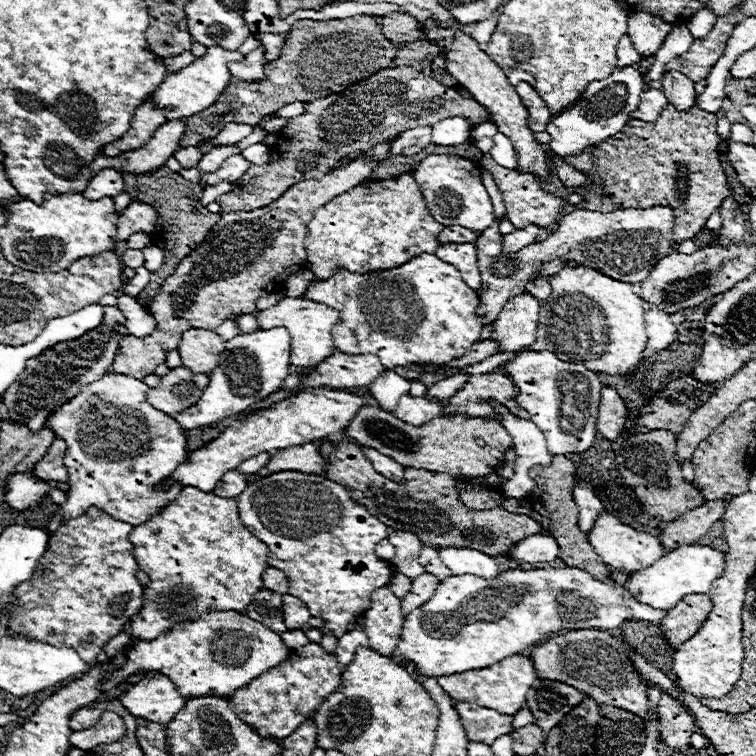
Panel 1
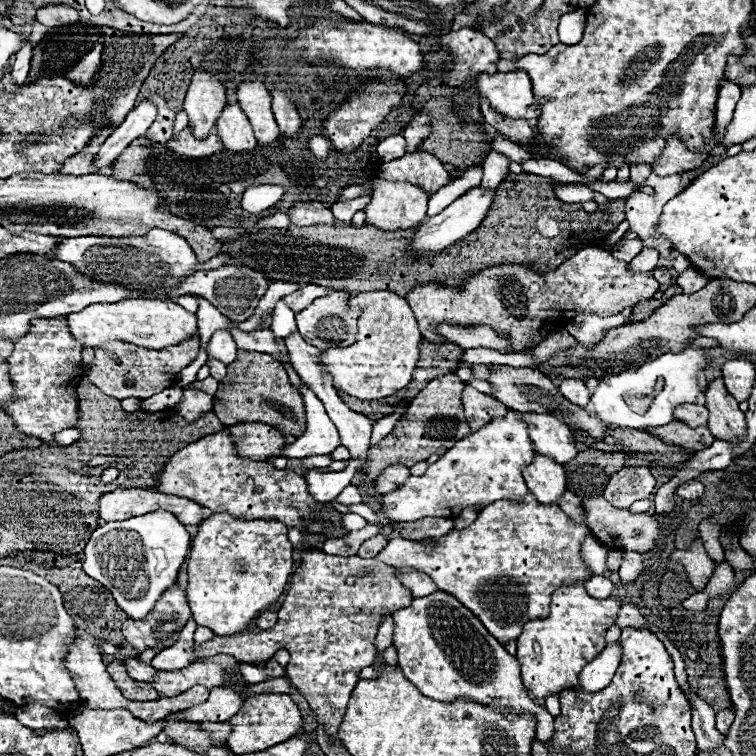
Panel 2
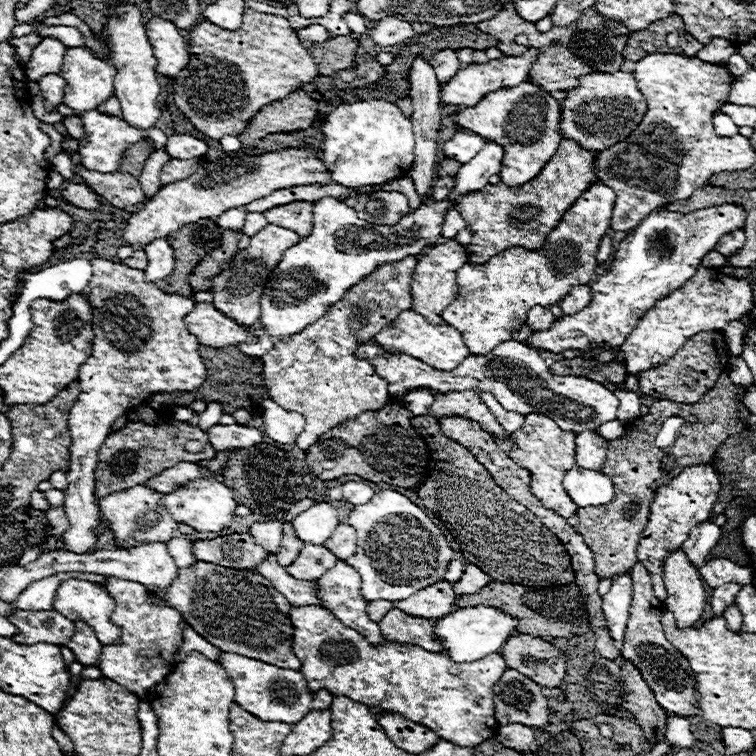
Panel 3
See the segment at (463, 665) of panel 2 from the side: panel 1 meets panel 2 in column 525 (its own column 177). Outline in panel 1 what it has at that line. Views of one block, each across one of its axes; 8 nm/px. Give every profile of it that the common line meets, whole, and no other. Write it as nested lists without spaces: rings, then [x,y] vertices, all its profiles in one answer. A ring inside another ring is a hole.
[[[148,674],[138,684],[130,686],[118,696],[134,718],[148,718],[150,722],[168,724],[178,710],[188,702],[178,694],[176,684],[164,674]]]

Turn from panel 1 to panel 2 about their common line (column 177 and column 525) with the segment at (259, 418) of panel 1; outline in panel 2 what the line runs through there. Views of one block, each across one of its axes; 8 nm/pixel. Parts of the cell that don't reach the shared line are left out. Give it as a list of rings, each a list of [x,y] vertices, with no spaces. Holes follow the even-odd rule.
[[[536,454],[532,466],[524,470],[524,480],[528,490],[536,496],[536,500],[548,506],[556,504],[566,492],[564,468],[552,462],[552,458],[544,458],[540,454]]]

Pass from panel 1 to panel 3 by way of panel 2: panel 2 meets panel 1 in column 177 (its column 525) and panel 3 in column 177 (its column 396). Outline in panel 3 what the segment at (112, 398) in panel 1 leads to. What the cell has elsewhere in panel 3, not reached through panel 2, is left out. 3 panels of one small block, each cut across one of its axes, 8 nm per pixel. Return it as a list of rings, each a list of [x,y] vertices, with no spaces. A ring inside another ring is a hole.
[[[196,478],[196,480],[188,482],[186,486],[180,486],[178,490],[164,494],[160,498],[160,504],[166,506],[166,510],[170,512],[170,516],[176,522],[184,522],[184,524],[196,528],[198,532],[220,532],[220,530],[232,526],[234,510],[238,506],[234,502],[230,488],[214,478]]]

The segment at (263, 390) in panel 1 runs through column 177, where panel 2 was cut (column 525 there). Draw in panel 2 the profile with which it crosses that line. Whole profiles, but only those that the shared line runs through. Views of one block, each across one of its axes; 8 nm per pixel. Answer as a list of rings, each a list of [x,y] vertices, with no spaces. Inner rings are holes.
[[[522,414],[522,418],[528,422],[538,454],[552,458],[558,464],[576,458],[578,448],[572,440],[572,430],[566,424],[548,414]]]

